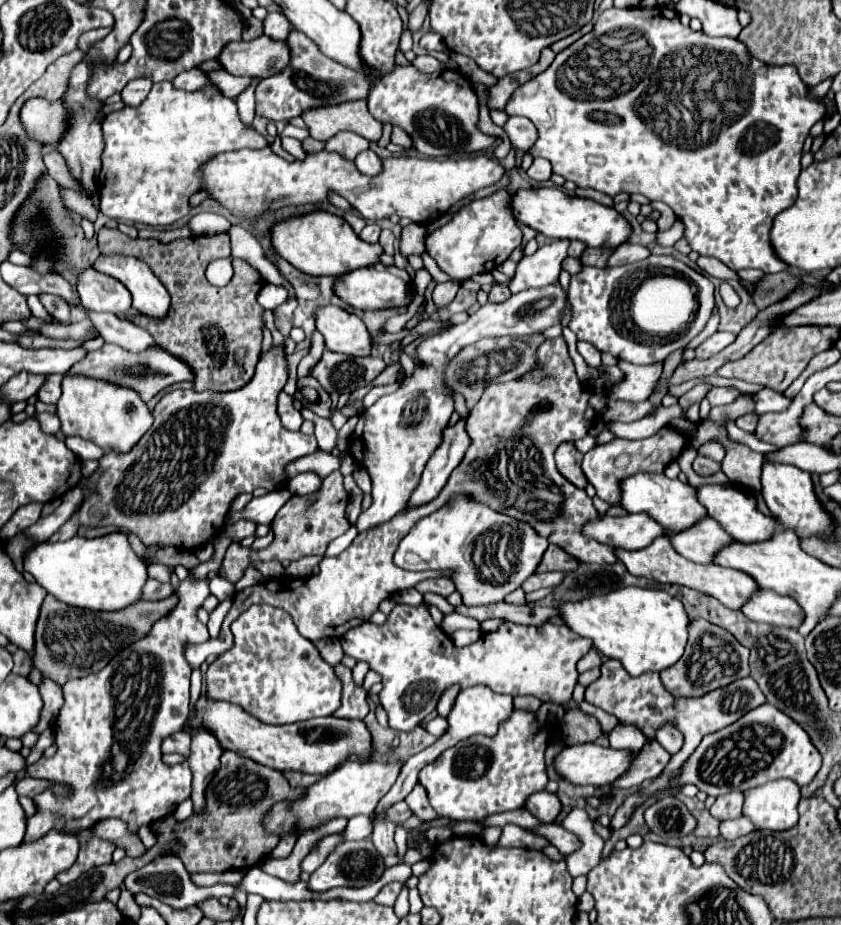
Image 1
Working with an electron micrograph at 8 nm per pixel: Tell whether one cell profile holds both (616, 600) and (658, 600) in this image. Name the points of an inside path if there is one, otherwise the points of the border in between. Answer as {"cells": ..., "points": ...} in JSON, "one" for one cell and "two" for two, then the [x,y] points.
{"cells":"one","points":[[637,599]]}

